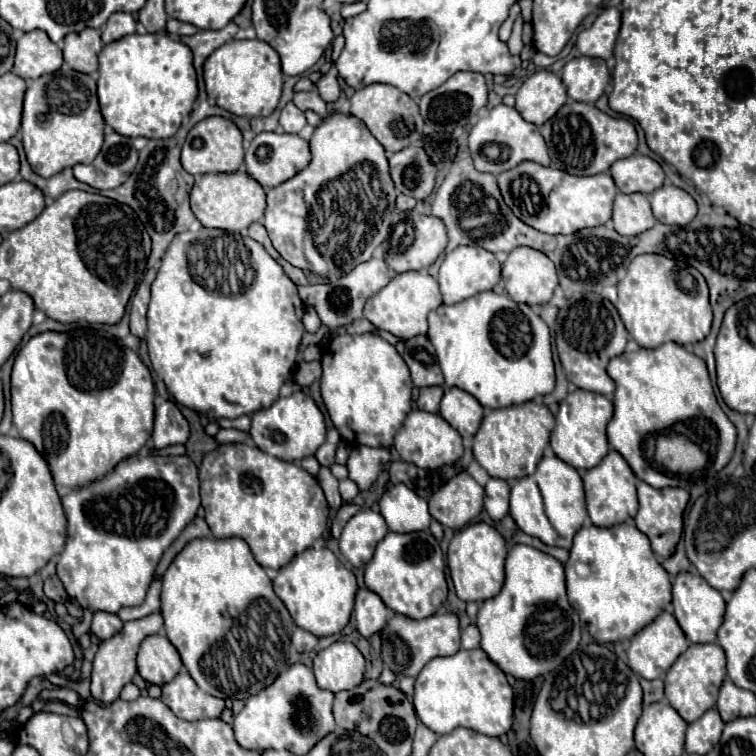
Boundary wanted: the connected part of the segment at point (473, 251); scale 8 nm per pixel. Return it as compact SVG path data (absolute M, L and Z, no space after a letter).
M456 247L454 251L450 251L444 257L440 271L438 271L438 285L440 285L440 293L442 293L446 305L454 305L462 299L476 295L476 293L490 291L490 289L494 289L494 285L498 281L500 281L498 259L480 247Z

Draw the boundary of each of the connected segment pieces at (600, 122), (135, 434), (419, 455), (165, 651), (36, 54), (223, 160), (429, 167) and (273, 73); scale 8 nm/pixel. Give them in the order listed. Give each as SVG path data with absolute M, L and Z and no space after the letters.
M568 99L568 103L540 127L540 133L546 139L552 167L562 169L570 175L604 173L614 161L634 155L638 145L636 129L630 121L614 119L594 105L578 103L574 99Z
M92 325L88 329L78 329L78 335L72 335L72 333L52 333L52 331L46 331L46 333L40 333L40 335L34 335L16 355L16 361L14 361L14 369L11 372L11 409L12 415L14 415L14 427L18 429L18 435L26 441L30 441L36 451L46 459L50 471L52 471L52 477L54 477L54 483L56 485L66 485L70 489L76 489L76 487L82 487L82 485L88 485L100 477L104 477L108 471L112 471L120 461L124 461L126 457L138 453L144 443L148 441L148 437L152 435L152 425L154 425L154 383L152 383L152 377L150 377L150 371L148 367L140 361L138 353L134 353L132 349L128 347L122 347L118 345L118 341L114 337L110 337L106 333L104 327L100 325Z
M412 409L408 413L404 425L396 433L394 447L404 461L408 461L408 463L412 461L414 465L418 465L422 469L440 469L444 465L454 465L464 453L460 433L456 433L456 429L452 429L440 415L420 411L420 409Z
M150 635L138 651L138 673L152 685L164 685L182 671L182 661L176 647L162 635Z
M30 31L18 39L14 73L22 79L36 79L62 67L62 49L44 31Z
M206 117L204 121L196 123L182 147L182 167L190 175L206 175L206 173L234 173L244 161L242 149L242 133L240 129L224 119L224 117Z
M406 147L388 155L390 175L396 189L414 199L426 199L434 191L436 167L428 161L422 147Z
M232 39L216 49L204 63L204 83L206 93L214 103L240 117L262 117L270 115L282 95L282 69L278 53L260 39L238 41Z

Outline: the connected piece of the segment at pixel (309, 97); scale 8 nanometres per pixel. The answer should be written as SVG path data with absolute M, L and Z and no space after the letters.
M300 91L300 93L294 93L294 99L292 101L294 101L294 105L300 111L314 111L322 119L328 117L328 107L326 107L326 103L320 99L320 95L316 91Z

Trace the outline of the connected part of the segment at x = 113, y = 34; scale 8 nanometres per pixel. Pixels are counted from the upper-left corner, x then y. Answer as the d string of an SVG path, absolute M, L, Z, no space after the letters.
M114 13L102 27L102 41L112 43L130 33L136 33L134 17L130 13Z

